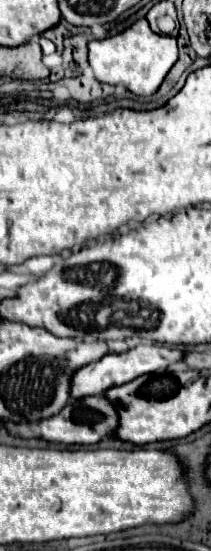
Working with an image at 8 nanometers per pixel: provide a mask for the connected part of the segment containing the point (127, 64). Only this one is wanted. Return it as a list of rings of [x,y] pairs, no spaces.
[[[146,19],[136,21],[132,27],[128,27],[126,31],[114,37],[92,41],[88,49],[90,49],[90,67],[100,83],[108,83],[108,85],[122,83],[130,93],[142,97],[156,93],[170,67],[178,61],[176,39],[170,35],[154,33]]]

